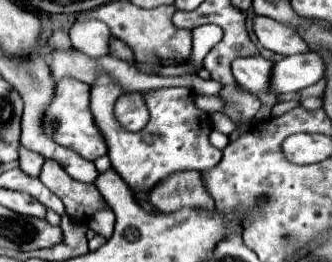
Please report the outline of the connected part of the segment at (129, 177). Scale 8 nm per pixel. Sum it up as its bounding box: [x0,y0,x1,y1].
[91,75,221,193]

